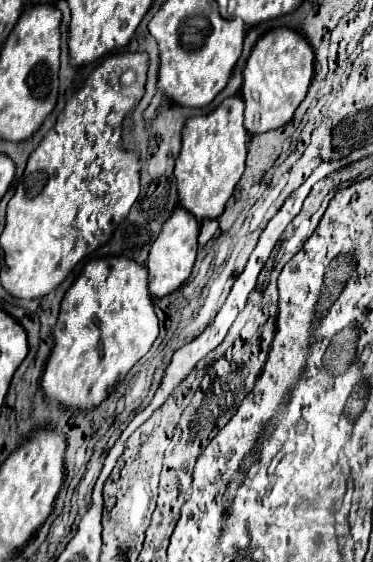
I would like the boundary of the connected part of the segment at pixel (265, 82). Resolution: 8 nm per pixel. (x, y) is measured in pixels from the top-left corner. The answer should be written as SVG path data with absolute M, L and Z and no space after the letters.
M276 28L264 34L256 42L244 68L244 102L246 102L244 126L248 134L250 136L264 134L268 130L276 130L288 124L300 102L306 98L312 74L314 74L314 52L304 36L288 28Z

